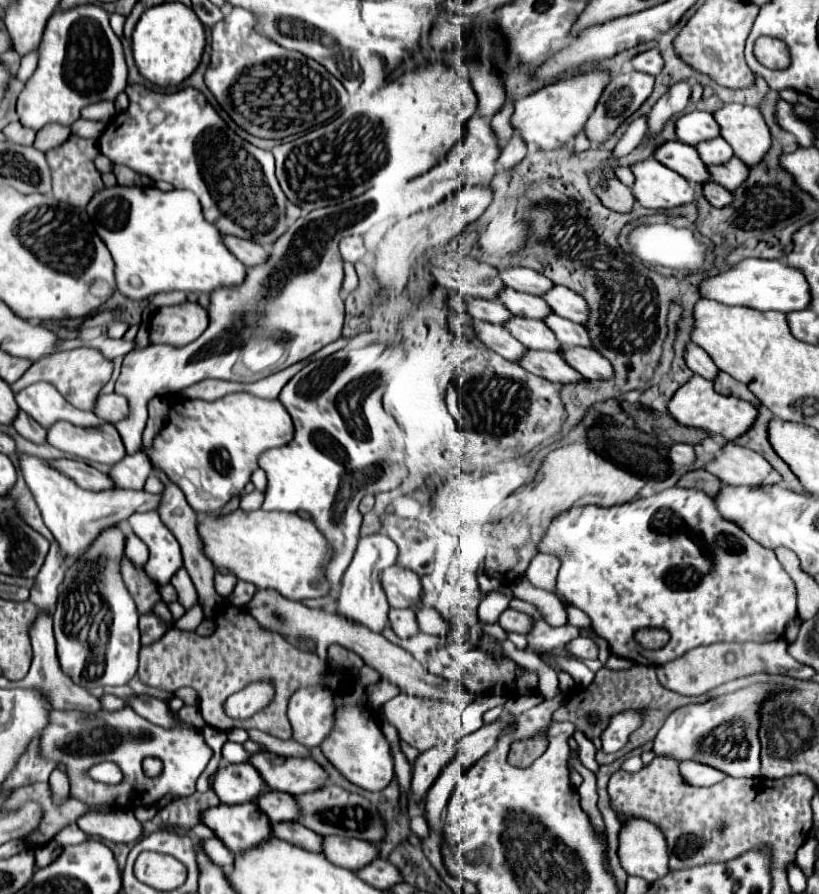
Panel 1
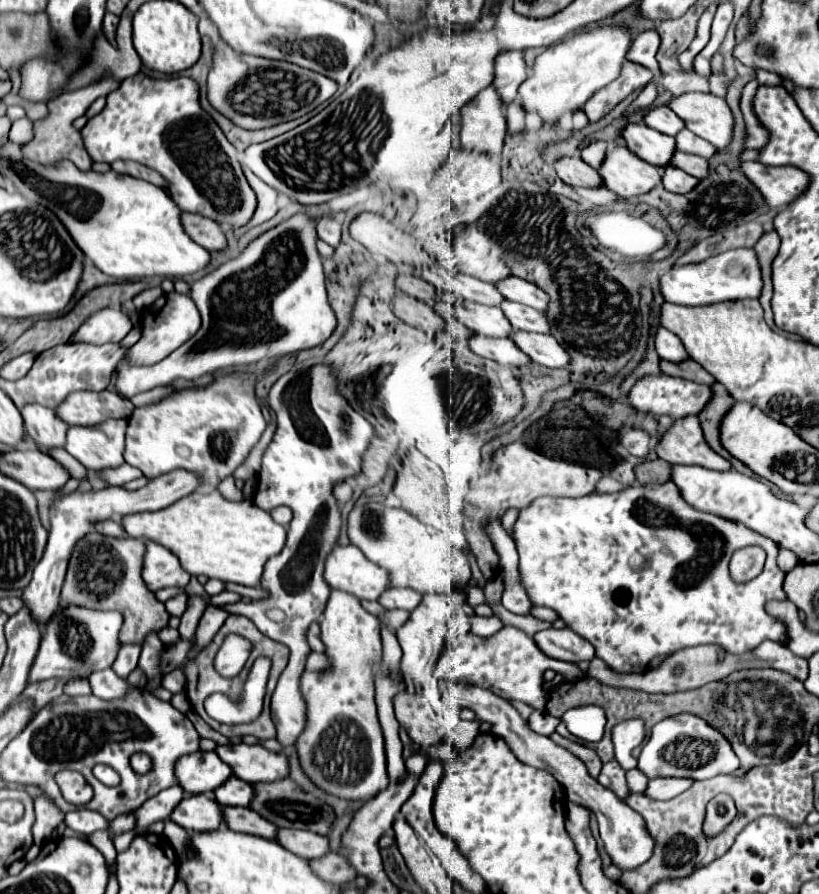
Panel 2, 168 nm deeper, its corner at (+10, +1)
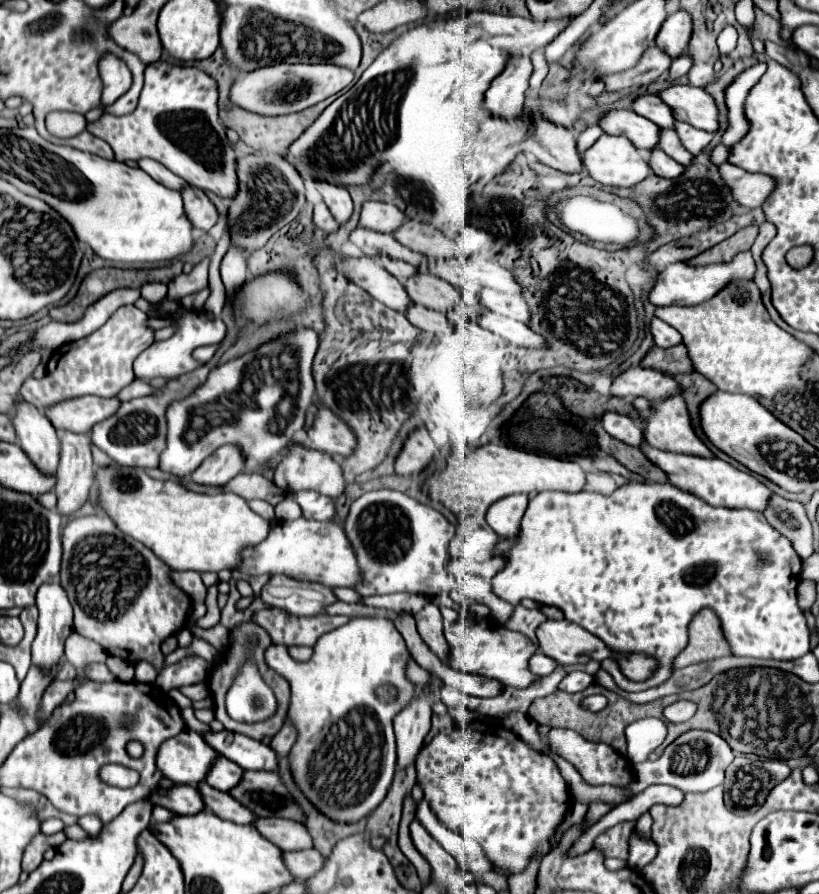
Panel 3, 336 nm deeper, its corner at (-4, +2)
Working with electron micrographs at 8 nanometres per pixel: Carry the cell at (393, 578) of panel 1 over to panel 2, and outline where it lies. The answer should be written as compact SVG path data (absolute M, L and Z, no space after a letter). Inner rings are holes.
M334 545L330 557L326 557L324 577L332 589L342 589L368 601L376 601L390 581L388 571L368 561L354 545Z

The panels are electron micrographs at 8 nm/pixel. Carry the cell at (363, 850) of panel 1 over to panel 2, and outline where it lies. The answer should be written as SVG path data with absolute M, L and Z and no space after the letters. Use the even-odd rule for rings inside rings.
M278 829L276 843L302 859L314 859L328 853L326 837L318 837L316 833L306 833L306 831L296 831L296 829Z

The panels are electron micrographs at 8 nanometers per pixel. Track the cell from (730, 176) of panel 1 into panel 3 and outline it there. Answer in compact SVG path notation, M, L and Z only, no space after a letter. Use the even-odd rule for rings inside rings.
M662 130L662 132L664 132L664 144L660 144L660 148L662 148L668 156L672 156L676 162L680 162L680 164L684 164L684 166L692 166L692 164L694 164L694 154L690 154L690 152L682 146L678 134L676 134L674 130Z

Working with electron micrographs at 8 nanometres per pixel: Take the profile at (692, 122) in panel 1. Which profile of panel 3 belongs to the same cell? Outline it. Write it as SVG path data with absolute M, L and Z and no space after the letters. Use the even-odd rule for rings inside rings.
M644 94L634 102L634 112L652 120L654 124L658 124L660 128L674 128L676 126L676 118L674 118L674 110L662 102L660 96L652 96L652 94Z

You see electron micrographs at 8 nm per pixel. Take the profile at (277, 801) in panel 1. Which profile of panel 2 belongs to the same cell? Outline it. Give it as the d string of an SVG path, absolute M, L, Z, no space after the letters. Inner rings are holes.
M230 777L230 781L226 781L226 785L220 785L218 789L214 789L214 799L220 805L248 807L252 801L252 795L254 795L252 785L248 785L246 781L238 779L238 777Z

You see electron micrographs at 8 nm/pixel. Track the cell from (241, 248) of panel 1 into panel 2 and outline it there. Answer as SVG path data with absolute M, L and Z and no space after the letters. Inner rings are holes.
M182 213L182 227L184 231L204 249L214 251L214 249L224 249L226 247L226 237L218 223L196 215L196 213Z

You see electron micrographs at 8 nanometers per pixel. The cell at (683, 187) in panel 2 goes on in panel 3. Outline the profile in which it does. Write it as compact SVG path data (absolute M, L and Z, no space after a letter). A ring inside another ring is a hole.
M656 148L656 152L652 152L650 156L650 166L654 170L656 176L660 178L668 178L668 180L676 180L678 176L682 176L686 172L686 168L682 164L678 164L676 160L672 160L668 154L664 154L660 148Z

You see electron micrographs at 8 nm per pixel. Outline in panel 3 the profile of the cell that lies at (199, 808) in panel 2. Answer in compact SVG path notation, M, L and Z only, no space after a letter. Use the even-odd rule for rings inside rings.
M174 786L166 794L156 792L156 796L152 796L152 804L164 806L180 816L194 816L206 808L202 794L196 786Z

